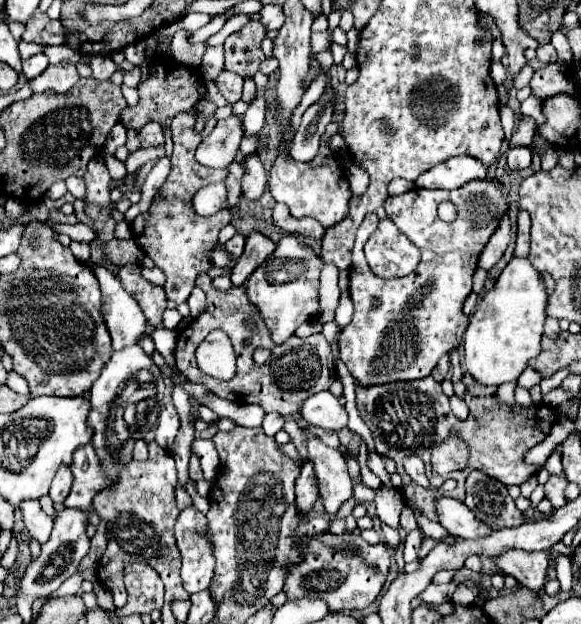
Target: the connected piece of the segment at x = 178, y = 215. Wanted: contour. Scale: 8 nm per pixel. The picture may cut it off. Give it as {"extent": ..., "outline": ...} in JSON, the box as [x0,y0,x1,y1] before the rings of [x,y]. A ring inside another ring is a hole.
{"extent":[132,107,230,303],"outline":[[[196,107],[184,113],[178,113],[172,119],[170,131],[172,131],[172,141],[174,141],[174,153],[172,153],[172,171],[166,179],[166,183],[160,187],[158,195],[154,197],[150,209],[142,215],[138,215],[132,223],[132,235],[138,247],[154,261],[156,267],[160,267],[166,273],[166,297],[174,303],[184,303],[192,289],[196,287],[196,277],[200,273],[208,273],[214,265],[210,261],[210,253],[218,249],[218,233],[222,227],[230,223],[230,215],[212,215],[212,217],[202,217],[194,211],[192,199],[198,189],[226,181],[228,171],[226,169],[208,169],[200,165],[194,159],[196,147],[202,143],[202,139],[212,131],[216,125],[216,117],[210,115],[206,119],[204,131],[194,131],[194,123],[198,119]]]}

